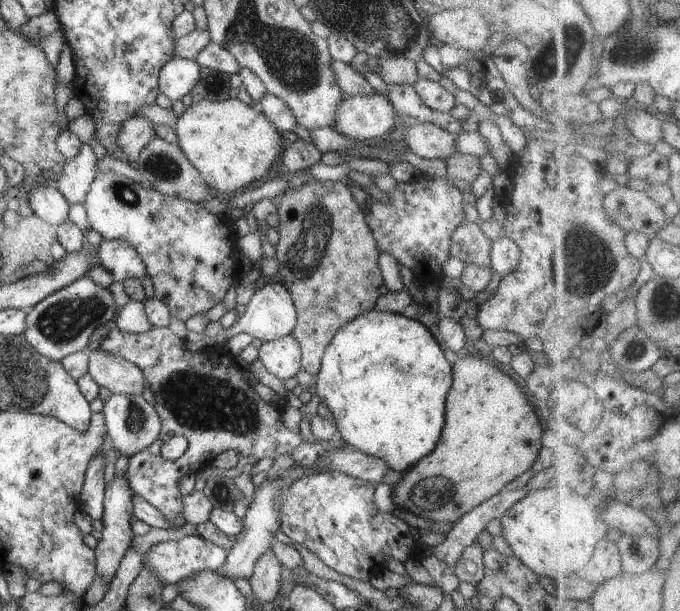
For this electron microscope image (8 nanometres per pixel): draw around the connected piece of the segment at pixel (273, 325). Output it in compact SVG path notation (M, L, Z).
M273 283L257 290L251 297L240 320L236 321L231 327L222 332L226 339L236 336L236 334L246 333L253 338L267 343L276 339L290 335L297 323L297 310L293 303L289 289L283 283Z

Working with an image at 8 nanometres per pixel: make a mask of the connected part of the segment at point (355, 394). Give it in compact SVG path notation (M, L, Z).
M372 309L342 326L332 337L321 358L315 393L334 415L339 438L403 473L438 444L444 426L444 402L453 381L451 365L451 358L422 321Z

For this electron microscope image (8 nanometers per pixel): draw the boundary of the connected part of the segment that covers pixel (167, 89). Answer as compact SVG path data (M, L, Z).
M194 59L168 61L159 72L159 92L172 102L181 101L196 86L201 68Z

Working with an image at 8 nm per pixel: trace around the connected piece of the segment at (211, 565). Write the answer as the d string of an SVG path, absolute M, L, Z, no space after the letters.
M190 535L180 541L156 543L150 546L142 556L143 566L145 565L154 573L164 587L168 584L179 583L192 573L204 569L216 571L226 560L226 552L220 546L205 540L199 535Z

